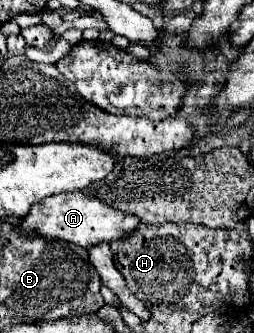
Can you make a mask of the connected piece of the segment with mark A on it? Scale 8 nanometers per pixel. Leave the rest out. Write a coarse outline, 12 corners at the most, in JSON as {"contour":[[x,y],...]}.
{"contour":[[80,191],[36,203],[22,235],[80,247],[136,229],[134,215]]}

